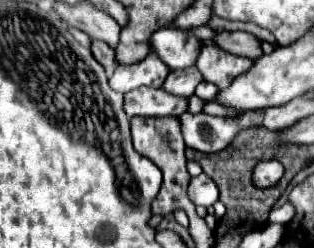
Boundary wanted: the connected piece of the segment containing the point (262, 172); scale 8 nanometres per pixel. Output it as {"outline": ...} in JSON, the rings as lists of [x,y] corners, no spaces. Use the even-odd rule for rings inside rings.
{"outline":[[[259,162],[253,171],[253,183],[258,188],[268,188],[281,178],[283,166],[279,162]]]}

